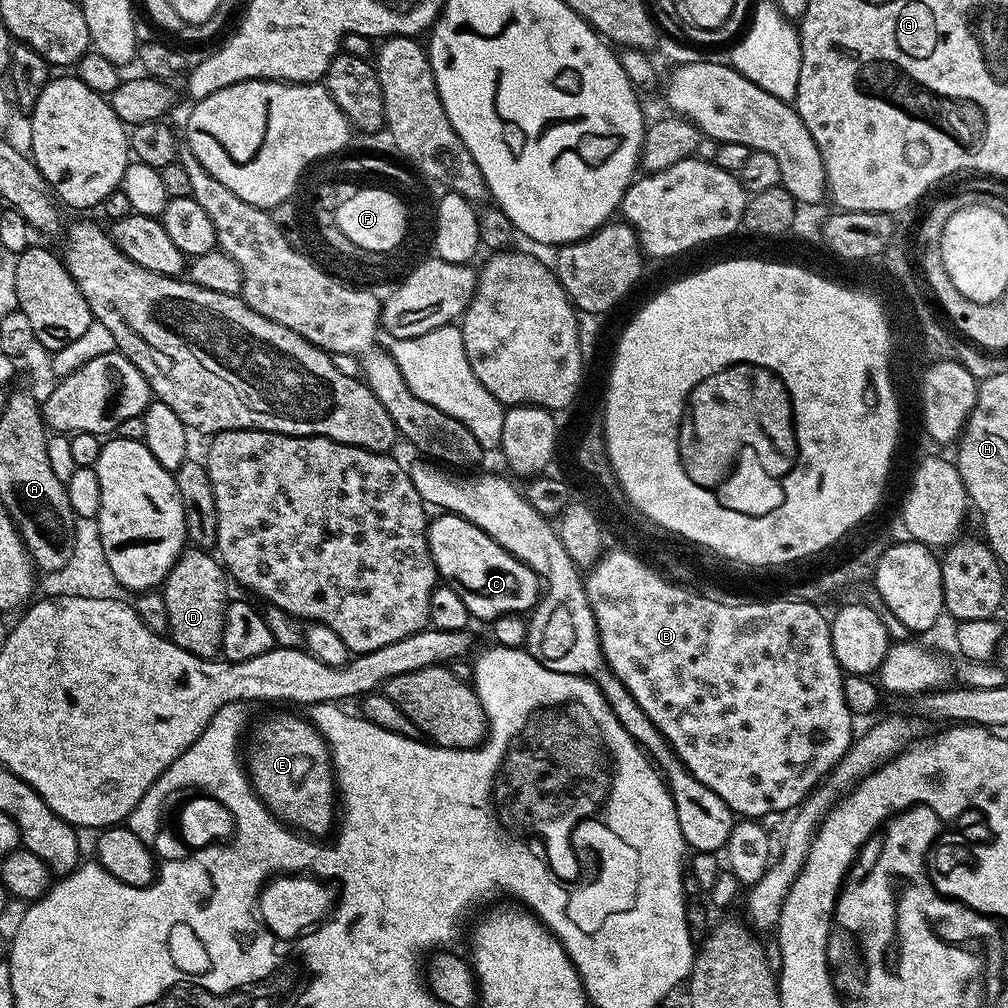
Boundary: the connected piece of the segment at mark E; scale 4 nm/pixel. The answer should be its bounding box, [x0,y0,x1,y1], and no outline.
[246,715,338,838]

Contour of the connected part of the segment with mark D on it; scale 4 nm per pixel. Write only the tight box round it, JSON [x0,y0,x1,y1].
[162,546,230,660]

